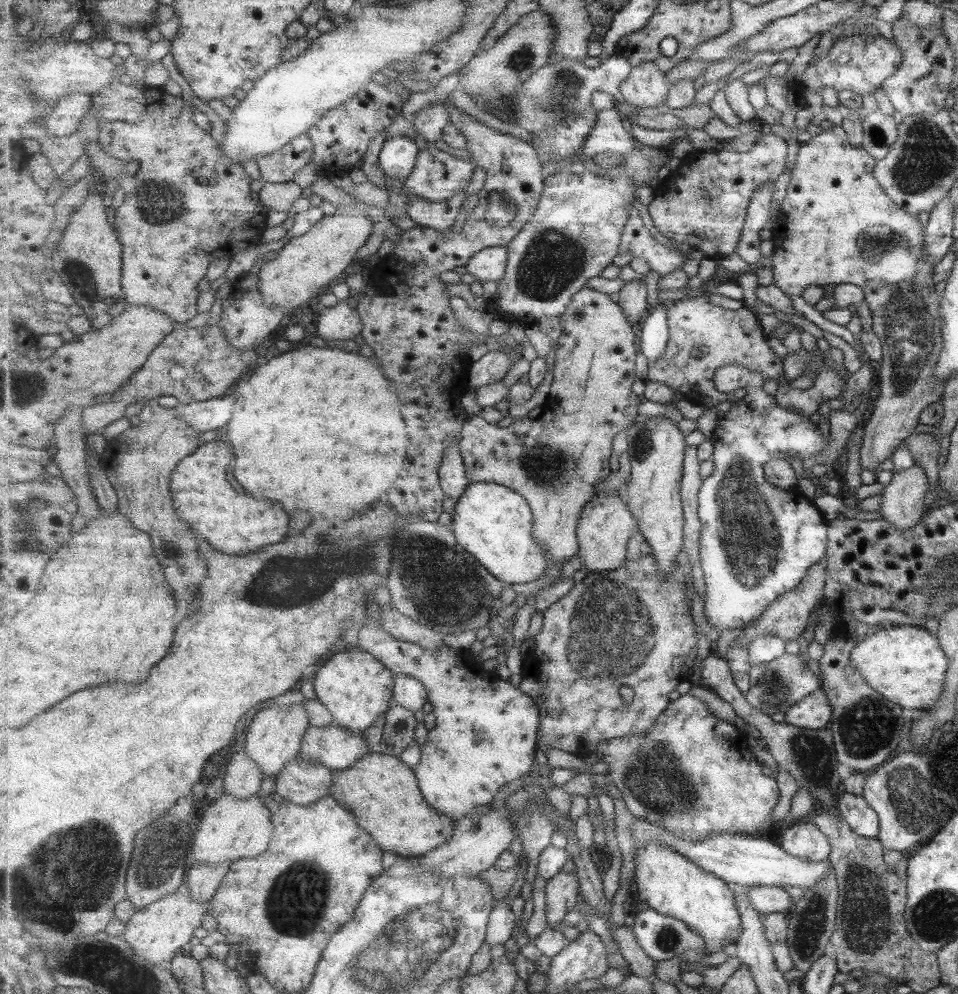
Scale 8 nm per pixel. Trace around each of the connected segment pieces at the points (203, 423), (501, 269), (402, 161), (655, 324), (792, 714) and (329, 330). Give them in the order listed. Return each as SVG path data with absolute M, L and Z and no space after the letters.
M217 397L193 404L178 404L175 409L191 426L203 433L229 424L235 414L235 398Z
M487 247L475 254L466 267L468 272L481 282L487 280L498 282L506 276L508 260L508 247Z
M396 136L384 142L380 154L380 164L387 176L403 180L409 178L417 166L419 146L407 136Z
M657 305L642 322L640 348L648 362L656 361L663 356L670 333L670 310L663 305Z
M819 688L809 694L805 700L791 706L785 713L784 722L807 730L817 730L824 728L825 724L832 719L832 714L823 691Z
M339 300L332 307L320 307L317 335L323 340L360 340L362 317L349 300Z

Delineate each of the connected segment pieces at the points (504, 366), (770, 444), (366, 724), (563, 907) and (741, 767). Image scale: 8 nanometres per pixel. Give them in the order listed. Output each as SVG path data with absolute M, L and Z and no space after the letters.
M489 351L485 358L472 364L469 370L471 389L477 390L479 387L503 380L503 376L509 374L511 366L512 361L507 352Z
M730 364L720 367L717 374L714 376L715 384L721 391L735 391L741 388L746 389L745 398L741 401L736 401L732 407L718 419L718 423L714 432L714 455L711 461L714 462L712 474L704 480L702 484L699 498L699 520L703 522L703 529L701 529L701 566L705 570L705 582L707 582L707 594L705 598L705 616L709 620L709 623L715 627L716 632L720 634L722 630L727 632L739 626L747 627L752 620L758 618L763 611L766 610L769 604L773 603L779 596L784 595L787 591L795 590L799 584L802 584L803 580L807 577L807 572L811 567L818 563L818 560L823 557L823 552L826 552L827 545L827 532L829 528L825 526L825 520L823 516L817 512L817 508L811 501L805 498L800 491L795 489L787 490L786 488L779 488L774 484L771 484L766 477L766 464L769 464L772 460L780 458L781 460L794 461L792 458L796 458L796 461L807 460L807 458L817 458L821 456L825 450L825 446L829 441L829 435L823 436L817 425L813 425L809 421L808 416L797 414L791 409L785 408L779 404L776 399L776 395L767 394L765 392L765 380L766 378L757 371L751 370L743 365Z
M357 647L338 650L325 664L312 673L317 698L331 711L336 724L351 732L369 730L381 716L385 715L395 697L396 678L378 657Z
M561 871L546 883L547 916L551 928L566 921L566 916L575 910L580 895L580 877L575 872Z
M691 692L671 701L644 735L604 740L595 753L598 760L608 765L608 774L629 810L638 819L669 828L674 836L691 841L707 840L722 832L755 836L761 830L782 826L777 820L773 821L773 812L780 801L779 784L775 778L763 774L763 763L753 756L747 735L734 724L715 716L707 703Z

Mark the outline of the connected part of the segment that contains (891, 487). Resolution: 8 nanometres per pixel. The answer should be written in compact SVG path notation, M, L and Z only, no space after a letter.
M913 464L910 468L902 471L893 472L891 480L881 492L882 498L878 512L882 520L885 520L887 524L891 524L899 532L909 532L910 528L921 522L923 500L926 500L927 483L926 472L918 464Z

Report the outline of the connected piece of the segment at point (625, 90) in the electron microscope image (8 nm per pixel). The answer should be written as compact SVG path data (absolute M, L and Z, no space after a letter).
M647 62L632 68L629 79L622 85L621 94L629 105L655 108L667 102L670 88L663 70L655 63Z

